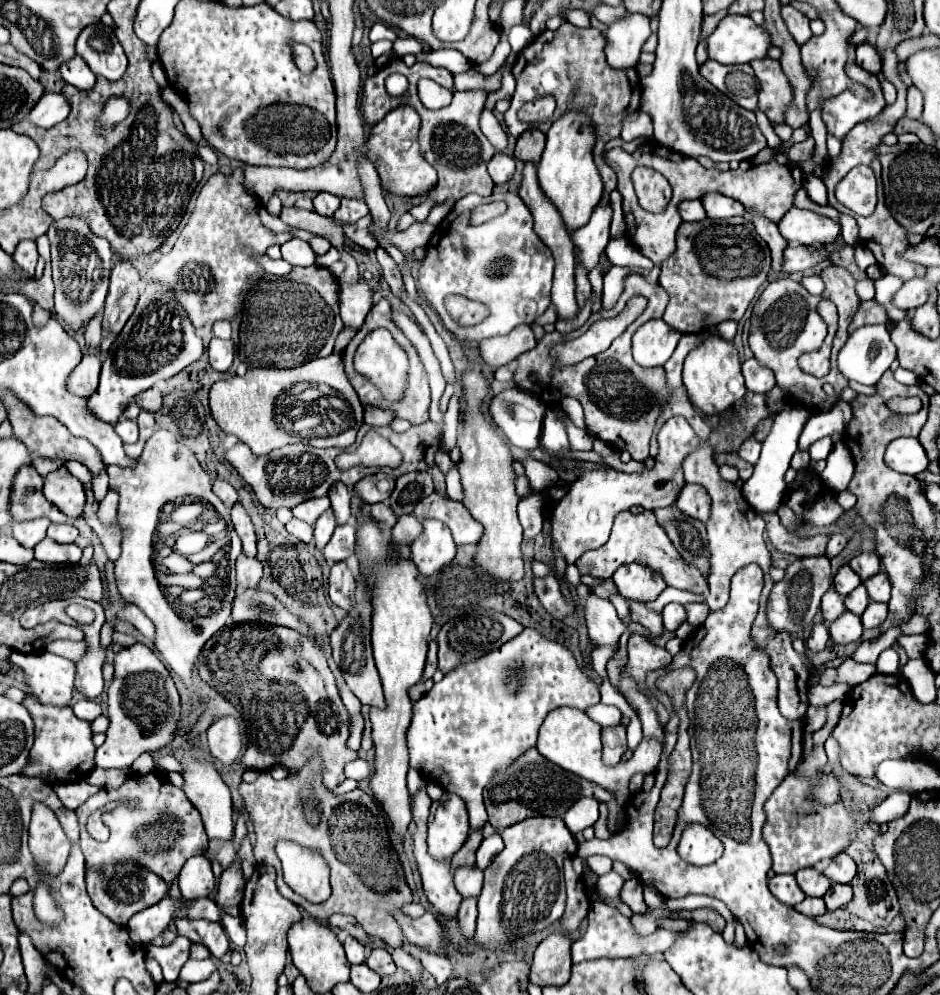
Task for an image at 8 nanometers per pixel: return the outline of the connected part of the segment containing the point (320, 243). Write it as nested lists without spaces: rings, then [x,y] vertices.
[[[314,235],[312,239],[308,239],[308,243],[310,243],[310,247],[314,249],[316,255],[324,255],[324,253],[328,253],[328,249],[332,247],[330,241],[324,239],[324,237],[320,237],[320,235]]]

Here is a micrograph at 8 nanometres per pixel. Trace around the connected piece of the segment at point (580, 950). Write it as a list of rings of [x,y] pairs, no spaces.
[[[594,901],[590,907],[590,913],[588,913],[586,935],[572,943],[570,955],[572,955],[572,963],[582,963],[586,959],[600,959],[600,957],[608,957],[608,959],[624,957],[626,959],[626,957],[640,957],[640,955],[656,955],[656,953],[664,953],[676,941],[676,937],[678,937],[678,933],[666,931],[666,929],[656,929],[648,937],[636,935],[628,917],[624,917],[618,909],[614,909],[606,903]]]

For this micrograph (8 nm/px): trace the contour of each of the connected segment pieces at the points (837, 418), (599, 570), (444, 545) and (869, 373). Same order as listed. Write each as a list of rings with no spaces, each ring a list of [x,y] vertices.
[[[838,401],[826,413],[812,413],[804,425],[802,441],[798,441],[798,447],[808,449],[814,441],[818,441],[822,437],[842,433],[850,421],[852,421],[852,407],[848,401]]]
[[[622,511],[620,515],[616,515],[610,539],[600,549],[586,551],[576,561],[576,567],[578,567],[580,575],[608,579],[620,565],[626,565],[626,563],[640,563],[640,565],[650,567],[652,571],[658,571],[664,577],[666,585],[674,587],[674,589],[682,589],[682,591],[690,591],[690,593],[704,593],[708,587],[708,581],[704,579],[704,575],[694,565],[688,565],[680,557],[680,553],[674,549],[672,541],[664,533],[664,529],[656,523],[652,511],[642,511],[638,515],[634,515],[630,511]]]
[[[422,521],[424,533],[412,543],[412,561],[422,575],[432,575],[456,557],[456,545],[448,527],[440,521]]]
[[[884,323],[862,325],[838,353],[838,371],[856,383],[876,385],[896,359],[896,347]]]

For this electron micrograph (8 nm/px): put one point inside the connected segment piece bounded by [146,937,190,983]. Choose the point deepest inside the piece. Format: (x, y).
(171, 958)

